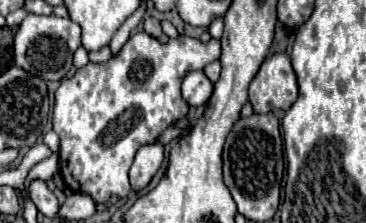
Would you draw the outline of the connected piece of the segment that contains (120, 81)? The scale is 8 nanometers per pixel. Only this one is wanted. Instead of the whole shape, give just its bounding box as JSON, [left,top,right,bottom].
[52,31,220,203]

